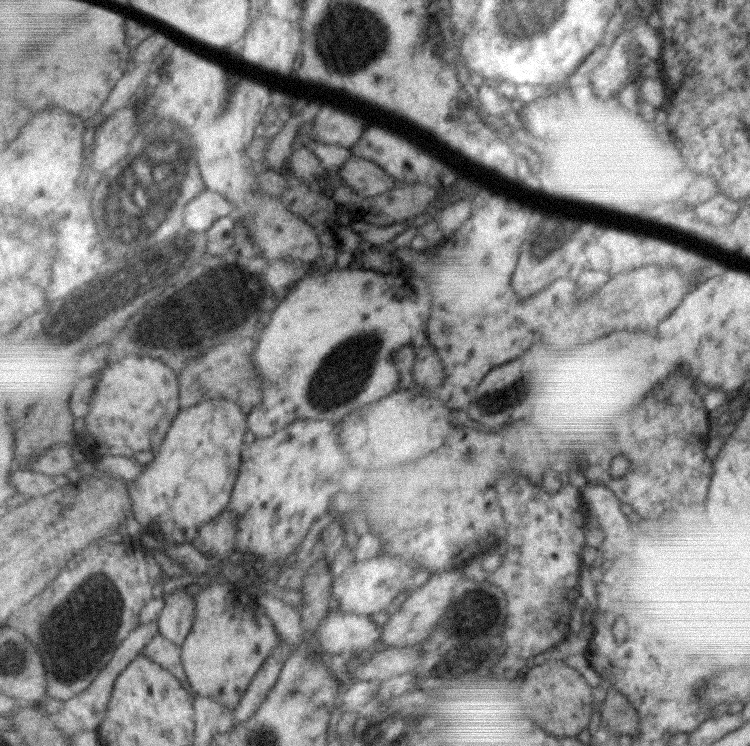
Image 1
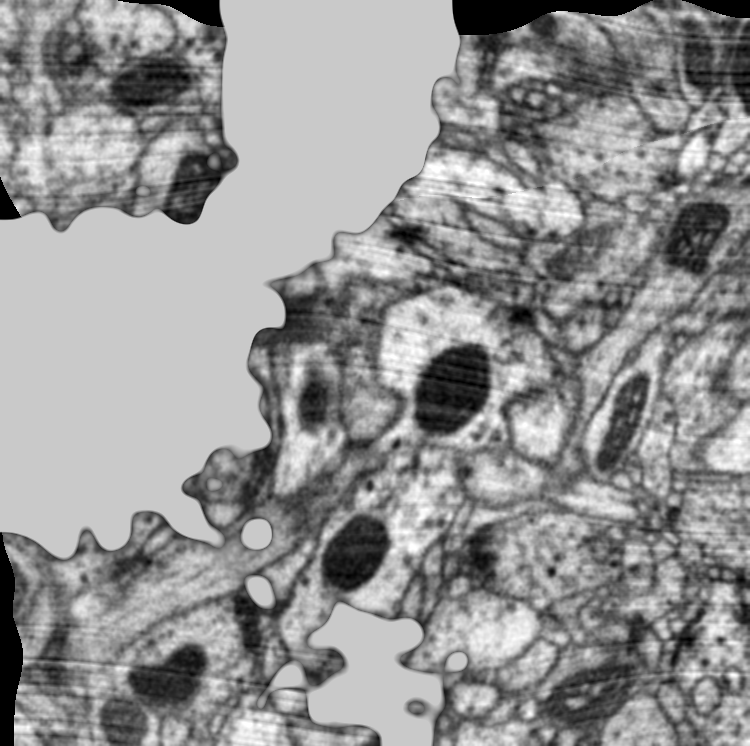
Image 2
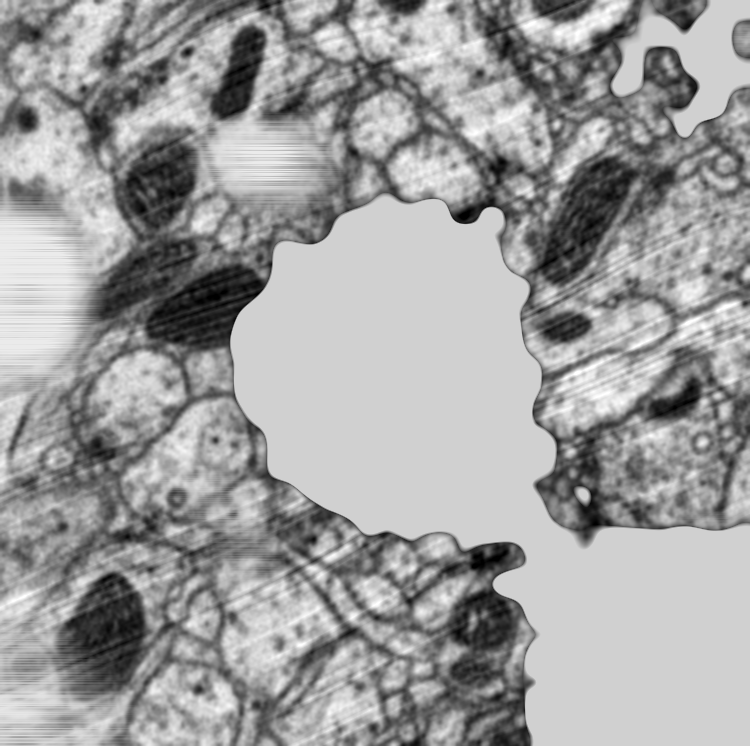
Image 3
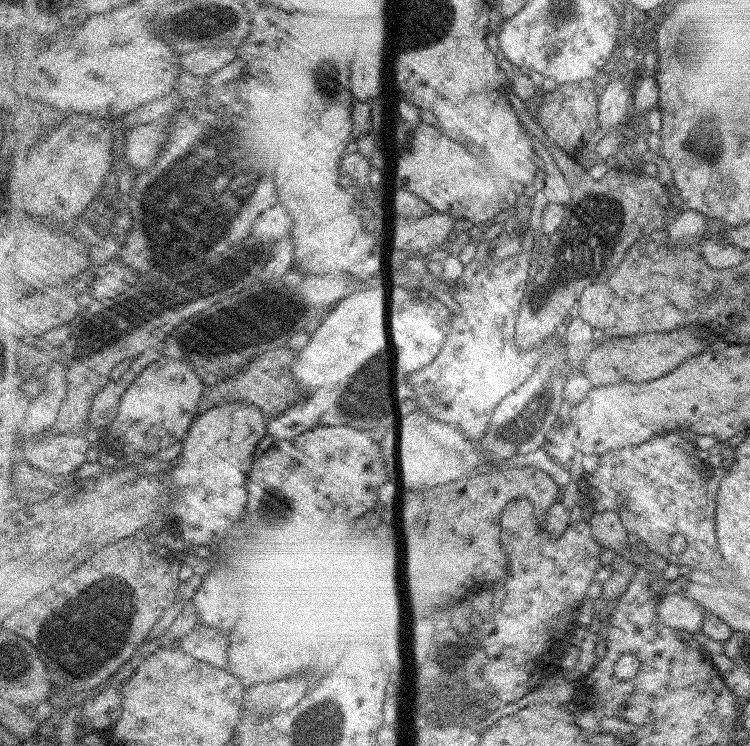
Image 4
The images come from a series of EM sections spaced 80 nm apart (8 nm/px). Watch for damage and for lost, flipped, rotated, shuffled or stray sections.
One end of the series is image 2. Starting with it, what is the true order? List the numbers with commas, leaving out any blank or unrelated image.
2, 4, 1, 3

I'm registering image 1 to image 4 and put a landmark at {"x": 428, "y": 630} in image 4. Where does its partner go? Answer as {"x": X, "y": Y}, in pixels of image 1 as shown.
{"x": 449, "y": 588}

